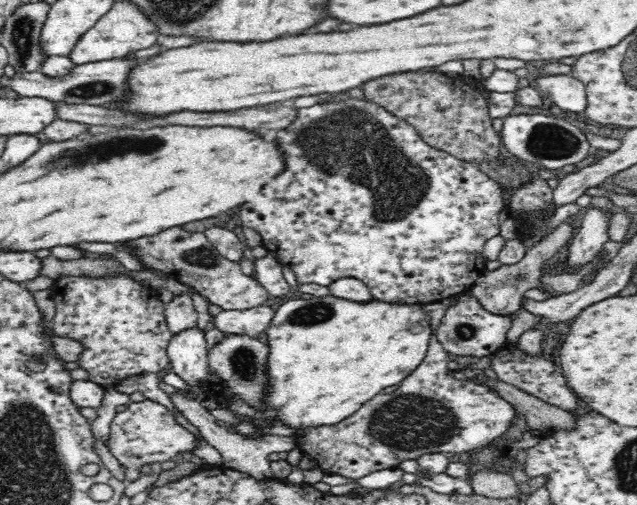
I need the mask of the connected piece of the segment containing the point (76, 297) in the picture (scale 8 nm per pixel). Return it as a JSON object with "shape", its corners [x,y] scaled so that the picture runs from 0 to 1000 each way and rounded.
{"shape":[[[188,543],[159,550],[100,547],[86,554],[82,576],[88,600],[82,663],[116,671],[129,681],[129,699],[119,715],[126,731],[138,735],[138,752],[163,770],[182,770],[193,750],[220,739],[248,739],[264,727],[262,691],[272,663],[259,634],[259,606],[245,576],[229,572],[206,549]]]}

